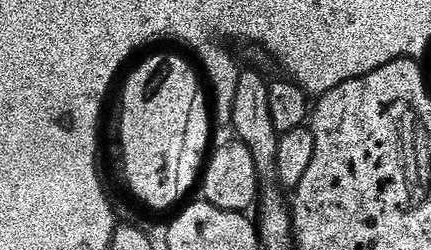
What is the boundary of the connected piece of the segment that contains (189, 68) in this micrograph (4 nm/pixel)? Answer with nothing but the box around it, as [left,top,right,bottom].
[122,52,212,208]

